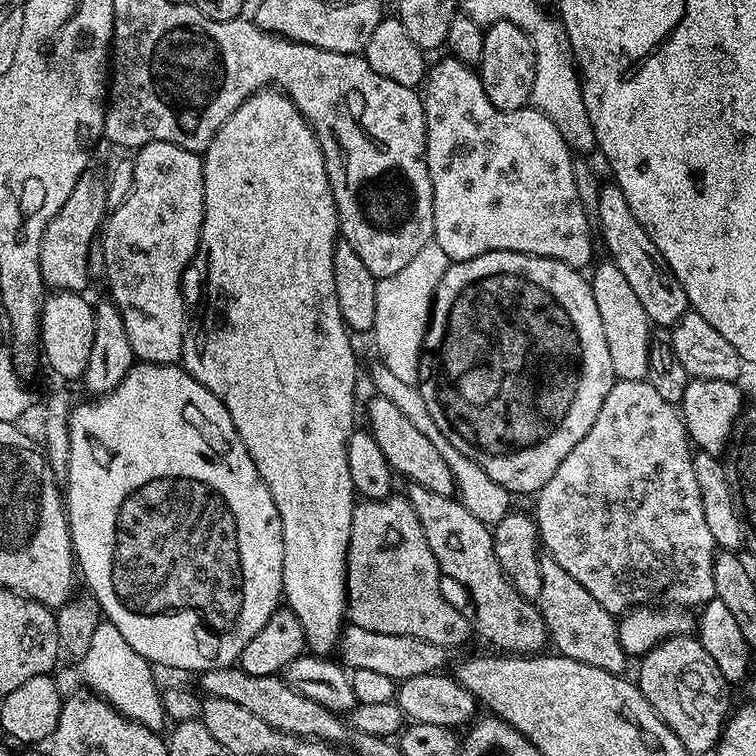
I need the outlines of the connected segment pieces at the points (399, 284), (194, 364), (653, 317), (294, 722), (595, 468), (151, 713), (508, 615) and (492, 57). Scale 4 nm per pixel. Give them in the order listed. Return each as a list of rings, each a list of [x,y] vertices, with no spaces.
[[[433,242],[422,246],[422,250],[418,250],[418,254],[398,270],[398,274],[390,274],[390,278],[376,282],[378,306],[374,306],[370,339],[376,343],[379,363],[390,366],[390,371],[407,384],[416,384],[420,379],[420,353],[432,314],[432,297],[449,263],[446,250]]]
[[[261,90],[254,93],[214,134],[210,146],[202,153],[204,161],[204,221],[200,231],[199,255],[204,256],[204,293],[200,296],[200,305],[196,308],[196,317],[189,319],[184,333],[184,355],[182,367],[193,378],[202,382],[214,398],[226,406],[242,446],[250,454],[262,482],[278,506],[278,518],[282,522],[282,593],[283,603],[302,622],[304,642],[309,653],[327,657],[337,651],[340,634],[346,627],[348,611],[348,547],[350,546],[350,526],[352,515],[358,503],[350,482],[350,466],[346,466],[346,442],[349,432],[353,431],[352,419],[356,416],[356,352],[352,349],[353,337],[350,329],[344,325],[342,314],[338,310],[338,298],[334,290],[334,250],[340,236],[340,219],[336,213],[334,194],[326,174],[326,162],[318,146],[318,138],[312,127],[304,121],[303,114],[294,106],[289,96],[279,90]]]
[[[608,182],[601,187],[598,194],[599,221],[601,222],[599,239],[604,239],[607,259],[622,270],[623,276],[630,282],[638,302],[642,302],[642,310],[646,310],[648,319],[658,328],[671,329],[672,325],[683,318],[690,305],[686,298],[686,290],[682,290],[682,282],[674,278],[674,270],[662,258],[658,246],[650,242],[650,234],[642,230],[642,222],[634,218],[634,210],[626,206],[626,194],[614,182]]]
[[[233,666],[205,672],[199,680],[199,691],[205,697],[217,696],[238,702],[238,706],[252,711],[255,716],[262,718],[262,722],[274,726],[274,730],[282,730],[291,736],[305,736],[308,740],[324,740],[327,744],[337,746],[349,743],[350,728],[343,715],[330,711],[326,706],[318,706],[314,698],[298,694],[298,690],[291,688],[280,676],[255,676],[246,674],[246,670],[239,666]]]
[[[647,379],[642,380],[617,380],[616,384],[606,394],[606,402],[602,402],[602,410],[598,410],[598,418],[594,418],[594,426],[586,430],[586,438],[562,458],[562,466],[554,470],[550,482],[542,486],[539,492],[535,493],[536,509],[534,515],[536,525],[540,531],[540,542],[543,551],[575,578],[586,591],[603,606],[607,612],[623,614],[631,612],[637,606],[671,606],[685,610],[691,607],[702,606],[708,600],[715,597],[714,590],[714,558],[718,551],[714,542],[714,534],[706,523],[702,514],[702,494],[698,494],[698,480],[694,478],[694,455],[693,445],[688,438],[688,431],[684,428],[684,417],[680,415],[677,405],[665,402],[654,390],[654,386],[648,384]]]
[[[102,622],[94,630],[94,638],[90,638],[90,650],[78,662],[80,676],[89,684],[91,691],[100,696],[108,704],[113,704],[126,718],[144,724],[153,730],[163,729],[164,712],[172,722],[195,720],[199,717],[201,697],[195,691],[179,692],[176,688],[168,688],[164,692],[164,700],[160,697],[160,688],[156,685],[153,665],[148,663],[122,634],[118,634],[118,626]]]
[[[409,483],[406,499],[414,506],[414,514],[418,514],[418,522],[422,522],[422,534],[426,542],[430,542],[430,550],[434,550],[434,558],[438,562],[441,573],[448,576],[456,584],[461,584],[472,599],[472,608],[476,611],[474,624],[480,627],[480,632],[492,644],[497,644],[504,654],[540,654],[549,643],[546,622],[542,618],[539,607],[531,600],[524,600],[522,594],[514,590],[514,586],[506,578],[502,566],[498,566],[498,558],[494,554],[494,542],[489,525],[478,522],[470,510],[461,504],[455,495],[443,496],[434,494],[434,490],[426,490],[426,486]]]
[[[503,20],[485,29],[478,71],[486,96],[495,109],[505,112],[520,109],[529,103],[532,95],[535,61],[533,44],[520,27]]]

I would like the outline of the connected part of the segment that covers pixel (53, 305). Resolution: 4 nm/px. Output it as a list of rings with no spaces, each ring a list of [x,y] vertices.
[[[53,291],[44,301],[40,315],[42,360],[64,380],[79,381],[90,358],[90,345],[94,343],[94,304],[88,298],[79,292]]]

